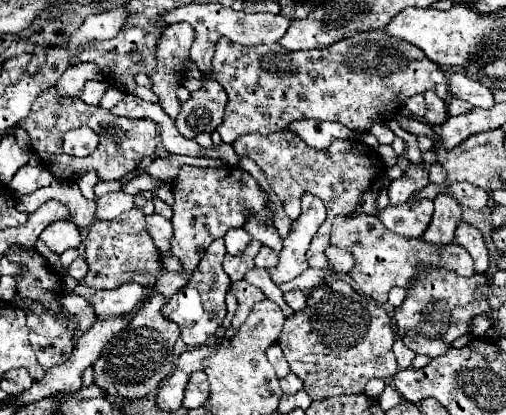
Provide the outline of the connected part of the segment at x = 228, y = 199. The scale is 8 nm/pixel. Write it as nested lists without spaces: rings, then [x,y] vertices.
[[[182,166],[178,178],[172,182],[172,192],[174,192],[172,254],[182,260],[186,274],[178,276],[164,270],[158,276],[158,282],[154,288],[150,288],[150,292],[158,292],[166,298],[170,298],[178,288],[186,286],[186,280],[190,278],[194,266],[198,266],[200,262],[196,250],[208,248],[216,238],[222,238],[230,228],[242,228],[244,214],[248,210],[254,212],[260,220],[272,222],[272,214],[266,210],[266,194],[260,190],[258,182],[248,172],[236,170],[232,166],[224,166],[220,170]]]

